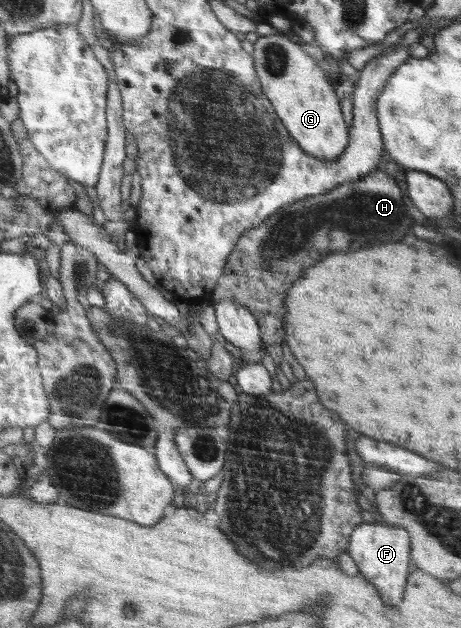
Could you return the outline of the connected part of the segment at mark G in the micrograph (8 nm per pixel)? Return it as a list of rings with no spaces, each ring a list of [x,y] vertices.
[[[280,34],[259,37],[254,45],[257,75],[289,135],[314,159],[336,163],[348,149],[350,133],[325,71],[315,65],[299,44]]]

